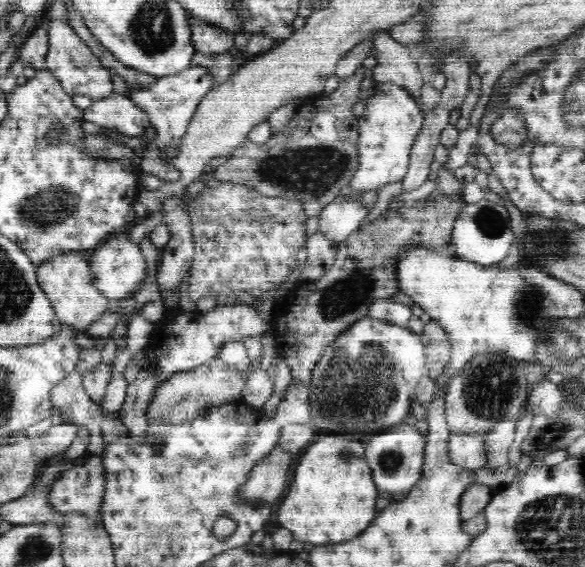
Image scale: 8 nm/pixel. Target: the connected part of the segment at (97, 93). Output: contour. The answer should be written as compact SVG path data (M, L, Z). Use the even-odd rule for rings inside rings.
M44 18L44 24L47 25L49 30L49 51L47 51L46 57L48 71L61 83L63 90L72 96L88 95L94 100L105 99L105 97L113 94L113 82L110 72L101 65L100 58L97 58L92 49L85 45L85 42L80 38L76 30L71 25L59 20L47 21Z

